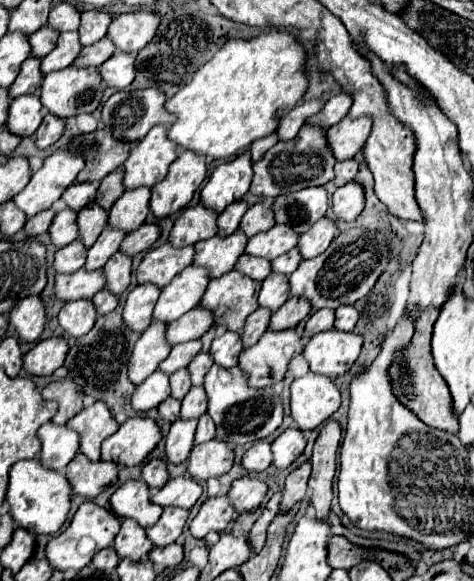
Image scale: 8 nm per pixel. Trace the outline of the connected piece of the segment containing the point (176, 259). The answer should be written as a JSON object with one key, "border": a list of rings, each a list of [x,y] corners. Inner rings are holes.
{"border":[[[162,244],[144,256],[136,270],[136,280],[138,284],[150,282],[156,284],[158,288],[164,288],[178,272],[192,264],[192,256],[194,256],[192,246],[174,248],[170,244]]]}

